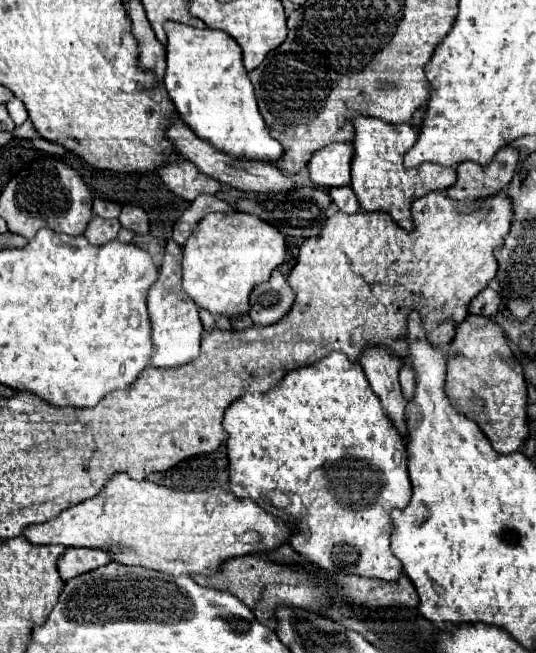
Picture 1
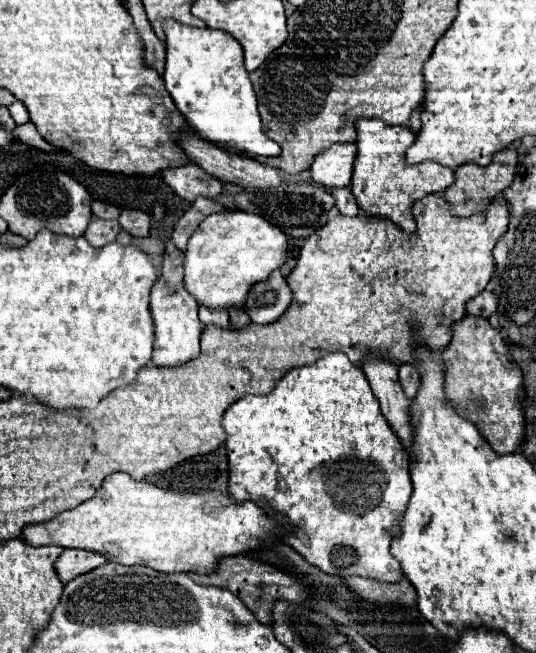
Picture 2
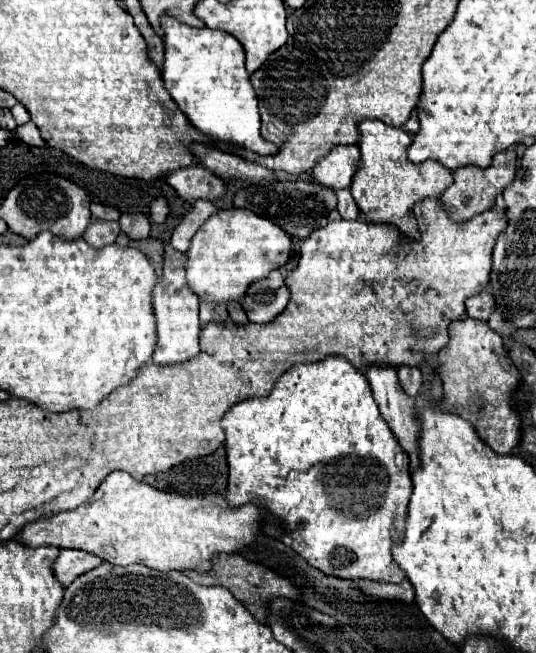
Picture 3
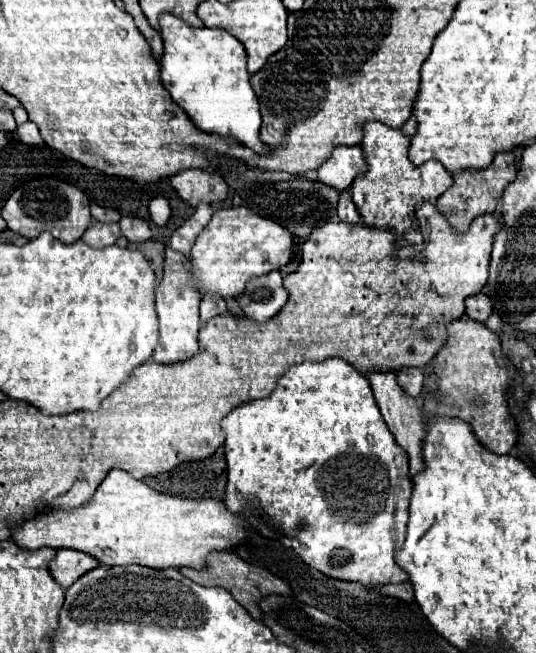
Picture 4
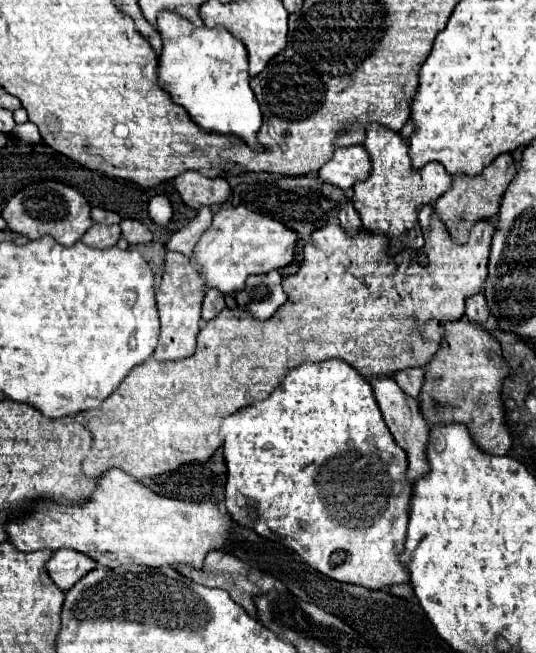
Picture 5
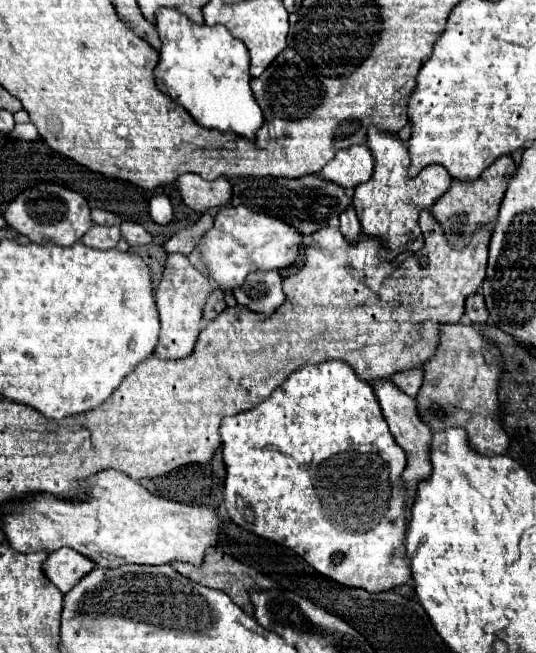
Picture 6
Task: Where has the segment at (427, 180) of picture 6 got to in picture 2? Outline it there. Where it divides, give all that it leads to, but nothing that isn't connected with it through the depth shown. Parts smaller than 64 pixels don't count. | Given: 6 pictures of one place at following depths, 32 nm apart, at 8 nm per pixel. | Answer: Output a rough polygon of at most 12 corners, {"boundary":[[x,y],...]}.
{"boundary":[[356,120],[350,190],[368,216],[414,232],[412,204],[454,184],[436,162],[406,166],[416,134]]}

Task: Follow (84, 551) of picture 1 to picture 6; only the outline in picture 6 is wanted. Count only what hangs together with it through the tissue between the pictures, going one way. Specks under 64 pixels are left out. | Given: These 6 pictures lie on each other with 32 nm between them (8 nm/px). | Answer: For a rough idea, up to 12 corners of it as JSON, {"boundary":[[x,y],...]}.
{"boundary":[[60,548],[44,562],[60,592],[72,590],[96,564],[72,548]]}

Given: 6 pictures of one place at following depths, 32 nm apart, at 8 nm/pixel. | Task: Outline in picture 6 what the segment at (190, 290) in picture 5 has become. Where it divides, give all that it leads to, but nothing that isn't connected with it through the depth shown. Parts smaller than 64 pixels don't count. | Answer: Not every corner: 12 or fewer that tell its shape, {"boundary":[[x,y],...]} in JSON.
{"boundary":[[168,254],[156,290],[154,356],[194,352],[214,290],[184,254]]}

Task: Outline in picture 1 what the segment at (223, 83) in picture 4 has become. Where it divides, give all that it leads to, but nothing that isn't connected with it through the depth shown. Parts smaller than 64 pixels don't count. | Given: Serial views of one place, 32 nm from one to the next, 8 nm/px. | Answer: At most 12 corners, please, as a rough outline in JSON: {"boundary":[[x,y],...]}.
{"boundary":[[166,22],[164,86],[182,122],[238,160],[284,156],[242,50]]}

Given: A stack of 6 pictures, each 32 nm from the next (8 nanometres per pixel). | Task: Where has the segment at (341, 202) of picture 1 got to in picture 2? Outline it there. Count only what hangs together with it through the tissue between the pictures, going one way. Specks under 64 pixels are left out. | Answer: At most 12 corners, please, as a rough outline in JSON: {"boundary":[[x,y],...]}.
{"boundary":[[332,188],[336,206],[346,216],[356,216],[356,198],[350,188]]}

